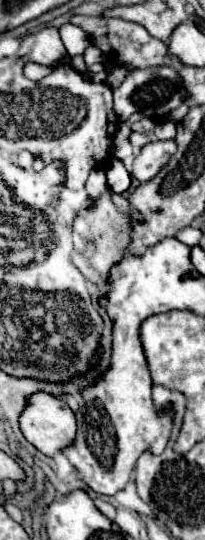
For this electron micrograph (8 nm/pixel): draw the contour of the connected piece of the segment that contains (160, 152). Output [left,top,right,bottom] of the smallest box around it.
[132,140,176,182]

